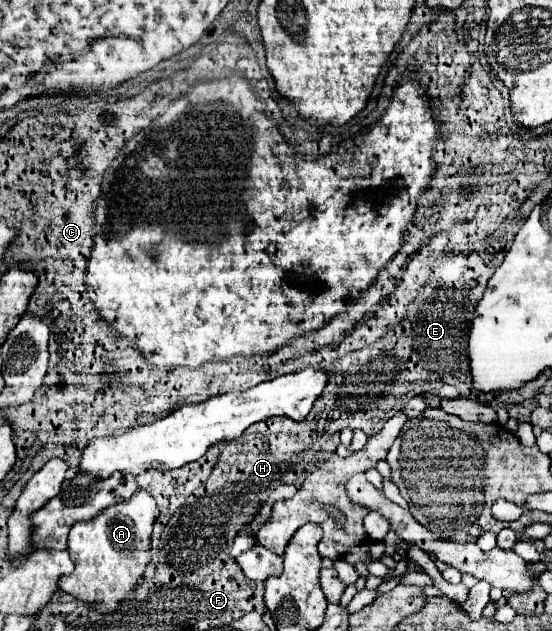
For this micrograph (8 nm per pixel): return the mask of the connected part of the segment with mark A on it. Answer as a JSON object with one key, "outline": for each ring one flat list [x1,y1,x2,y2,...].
{"outline":[[137,491,129,501,117,503,107,507,105,511,99,513,99,517,91,519,91,521,81,521,75,523,69,531,69,547,67,551,71,553,71,559,75,563,75,569,71,575,61,577,59,581,59,589,73,595,77,601,83,601,87,605,91,605,95,611,99,613,117,613,117,611,125,611,121,605,121,601,131,601,137,585,143,581,143,573,145,567,151,561,151,529,153,523,159,517,159,509,155,499,145,491]]}

